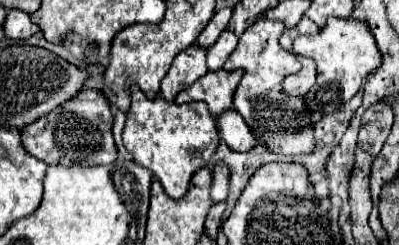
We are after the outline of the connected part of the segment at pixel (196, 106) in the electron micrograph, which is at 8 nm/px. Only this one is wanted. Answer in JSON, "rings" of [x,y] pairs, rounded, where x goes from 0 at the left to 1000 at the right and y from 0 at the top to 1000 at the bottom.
{"rings":[[[328,355],[328,445],[318,461],[308,584],[348,673],[393,714],[429,812],[454,812],[474,771],[479,722],[534,641],[549,592],[549,535],[509,412],[444,429],[419,420],[409,396],[368,404],[348,355]]]}

